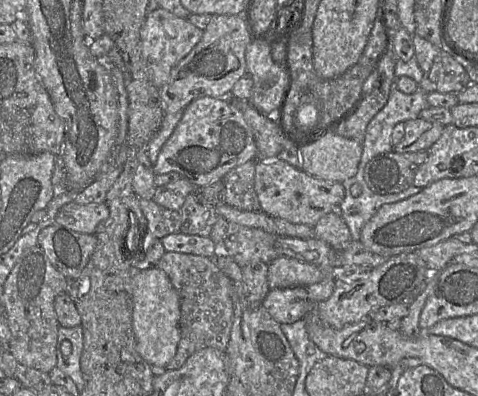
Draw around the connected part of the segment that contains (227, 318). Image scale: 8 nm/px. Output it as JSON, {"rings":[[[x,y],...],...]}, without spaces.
{"rings":[[[165,252],[156,267],[169,276],[180,297],[181,305],[180,341],[175,356],[164,367],[165,370],[179,369],[195,352],[206,347],[225,352],[233,325],[233,282],[218,268],[212,258],[194,254]]]}

